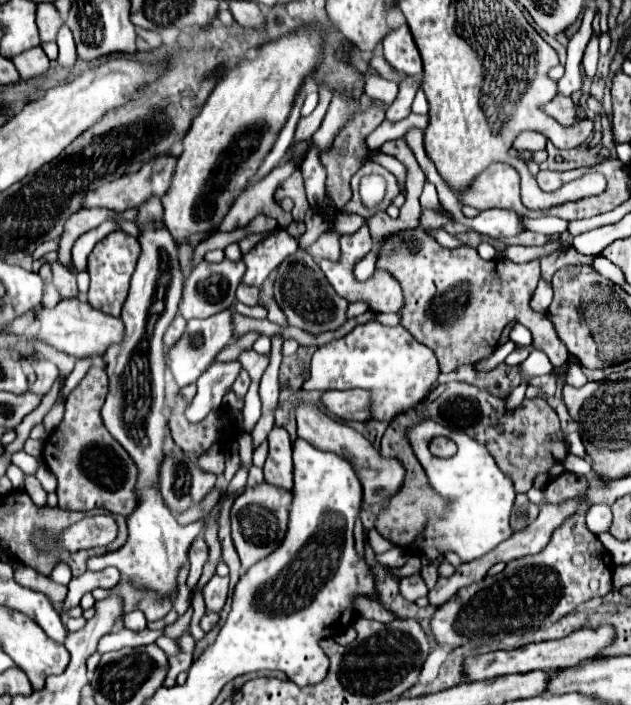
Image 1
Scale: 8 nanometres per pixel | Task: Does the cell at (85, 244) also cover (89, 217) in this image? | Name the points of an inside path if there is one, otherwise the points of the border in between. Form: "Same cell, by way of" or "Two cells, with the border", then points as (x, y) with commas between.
Two cells, with the border (77, 272), (76, 267), (73, 267), (71, 257), (71, 249), (74, 242), (82, 234), (88, 233), (104, 222), (117, 221)

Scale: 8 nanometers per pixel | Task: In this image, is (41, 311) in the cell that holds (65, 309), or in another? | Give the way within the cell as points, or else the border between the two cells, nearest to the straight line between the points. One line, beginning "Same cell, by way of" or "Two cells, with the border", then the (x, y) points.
Same cell, by way of (53, 314)

